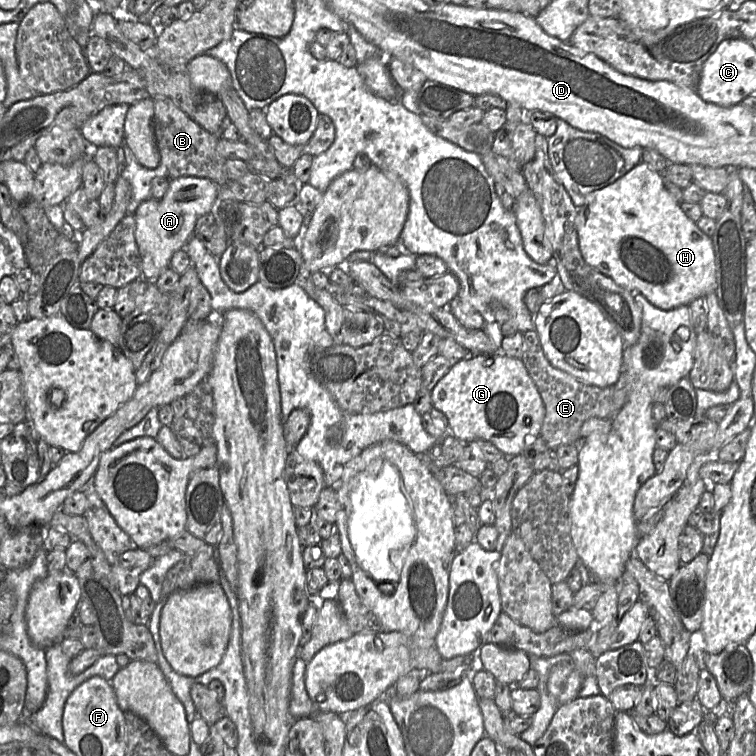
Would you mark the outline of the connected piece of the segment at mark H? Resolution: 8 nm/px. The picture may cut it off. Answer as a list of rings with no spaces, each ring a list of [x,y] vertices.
[[[640,162],[627,174],[612,184],[588,194],[582,206],[578,207],[576,226],[578,232],[578,243],[581,254],[587,264],[597,269],[602,274],[612,278],[616,284],[631,291],[643,295],[650,303],[663,310],[671,310],[682,305],[688,305],[696,298],[703,298],[714,292],[715,278],[715,253],[710,236],[704,234],[680,208],[674,198],[670,195],[664,185],[662,174],[651,169],[646,163]]]

